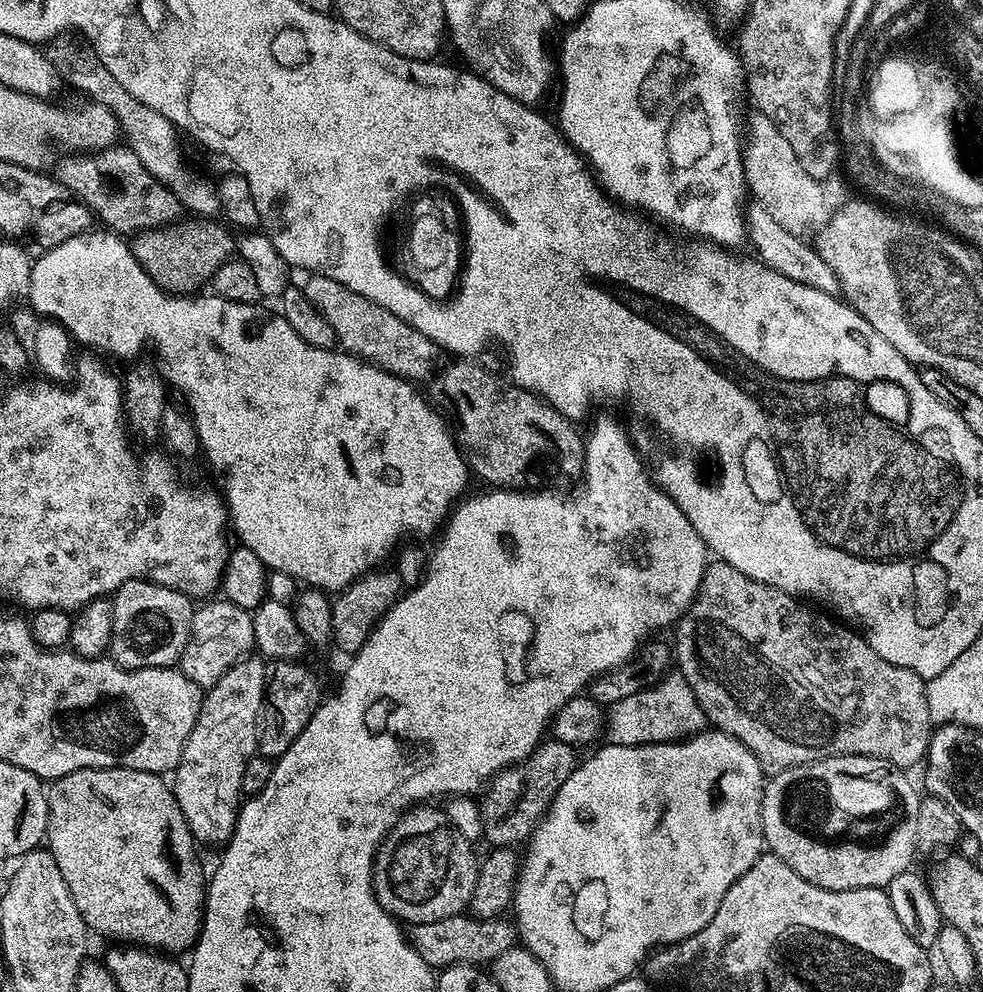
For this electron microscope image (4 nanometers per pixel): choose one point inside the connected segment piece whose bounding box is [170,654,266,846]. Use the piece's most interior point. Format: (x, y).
(208, 786)

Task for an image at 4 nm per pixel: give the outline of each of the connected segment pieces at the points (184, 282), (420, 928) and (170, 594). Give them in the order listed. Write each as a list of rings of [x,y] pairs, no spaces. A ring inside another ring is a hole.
[[[212,218],[188,219],[192,220],[185,219],[164,229],[137,233],[130,240],[134,258],[142,266],[142,270],[150,274],[159,288],[178,296],[196,294],[203,289],[200,288],[203,284],[204,287],[211,285],[216,271],[238,252],[234,236],[232,240],[233,233],[223,223],[215,224],[217,221]]]
[[[461,914],[459,916],[451,916],[450,918],[442,918],[438,922],[430,922],[429,924],[413,924],[410,928],[410,939],[413,946],[418,950],[420,957],[433,970],[443,970],[449,964],[474,964],[483,966],[484,963],[484,965],[487,965],[489,962],[496,960],[498,954],[506,954],[506,950],[517,947],[518,933],[516,925],[511,919],[504,919],[491,916],[482,920],[479,916]]]
[[[127,580],[111,597],[114,610],[114,634],[110,649],[111,659],[124,668],[167,668],[175,665],[188,641],[192,629],[194,604],[178,590],[156,584],[153,580]]]

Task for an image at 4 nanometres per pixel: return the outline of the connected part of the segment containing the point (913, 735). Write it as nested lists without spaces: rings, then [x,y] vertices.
[[[716,558],[708,565],[704,578],[700,583],[700,591],[696,593],[688,611],[680,617],[675,625],[674,664],[679,675],[686,678],[690,690],[698,698],[704,711],[705,721],[715,731],[730,734],[735,740],[740,740],[758,758],[760,769],[769,777],[788,768],[797,768],[822,758],[831,756],[873,756],[888,760],[902,769],[911,769],[911,764],[919,765],[927,757],[928,742],[932,738],[934,725],[930,718],[930,706],[926,702],[927,683],[914,670],[906,670],[906,666],[894,666],[894,662],[886,662],[886,658],[874,654],[874,650],[865,641],[859,631],[853,630],[847,623],[837,622],[831,615],[809,606],[803,599],[794,597],[788,592],[778,590],[769,584],[758,582],[742,570],[734,570],[725,560]]]

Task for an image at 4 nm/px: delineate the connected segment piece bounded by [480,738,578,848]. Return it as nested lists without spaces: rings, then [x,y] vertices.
[[[555,738],[545,739],[528,759],[504,769],[491,781],[490,787],[483,793],[480,813],[484,815],[485,839],[489,840],[492,848],[516,846],[519,840],[524,842],[531,837],[537,824],[547,816],[548,807],[552,805],[562,782],[566,782],[576,768],[576,752],[571,744]]]

